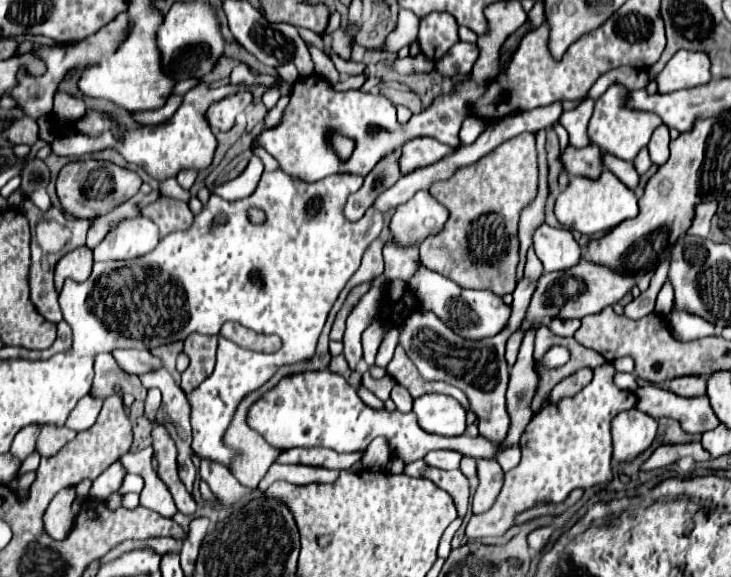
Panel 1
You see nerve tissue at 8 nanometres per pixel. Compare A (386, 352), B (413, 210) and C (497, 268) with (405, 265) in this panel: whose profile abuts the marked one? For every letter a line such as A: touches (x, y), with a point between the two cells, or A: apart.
A: apart
B: touches (403, 247)
C: touches (419, 255)

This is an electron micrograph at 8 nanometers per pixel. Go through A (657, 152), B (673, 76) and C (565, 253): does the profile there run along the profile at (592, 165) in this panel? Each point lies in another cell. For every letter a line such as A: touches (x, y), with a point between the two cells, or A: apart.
A: apart
B: apart
C: apart

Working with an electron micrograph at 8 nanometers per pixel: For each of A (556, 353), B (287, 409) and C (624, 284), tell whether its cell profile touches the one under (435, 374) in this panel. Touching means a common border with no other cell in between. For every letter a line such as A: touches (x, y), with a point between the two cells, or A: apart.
A: apart
B: touches (490, 438)
C: touches (518, 326)

